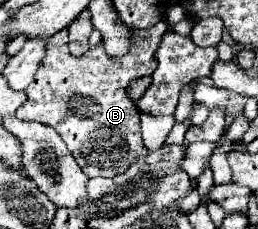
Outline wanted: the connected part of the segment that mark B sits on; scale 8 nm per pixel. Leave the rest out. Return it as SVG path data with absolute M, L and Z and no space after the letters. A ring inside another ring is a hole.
M158 22L146 30L132 30L134 46L128 56L118 60L108 58L102 44L90 48L80 58L74 58L68 52L66 30L60 30L48 40L46 54L28 86L28 100L16 110L16 116L20 120L36 120L52 126L68 144L68 150L88 178L126 172L138 158L148 154L140 134L140 114L136 104L128 98L126 86L156 70L158 62L154 54L166 30L166 22Z

